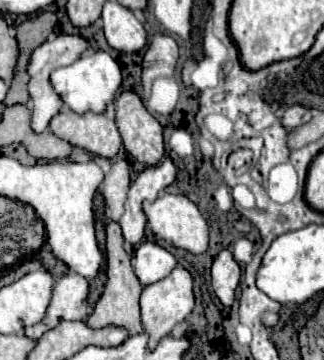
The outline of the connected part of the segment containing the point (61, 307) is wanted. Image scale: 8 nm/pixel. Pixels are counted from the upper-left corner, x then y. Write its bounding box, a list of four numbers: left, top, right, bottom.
[25,272,89,340]

